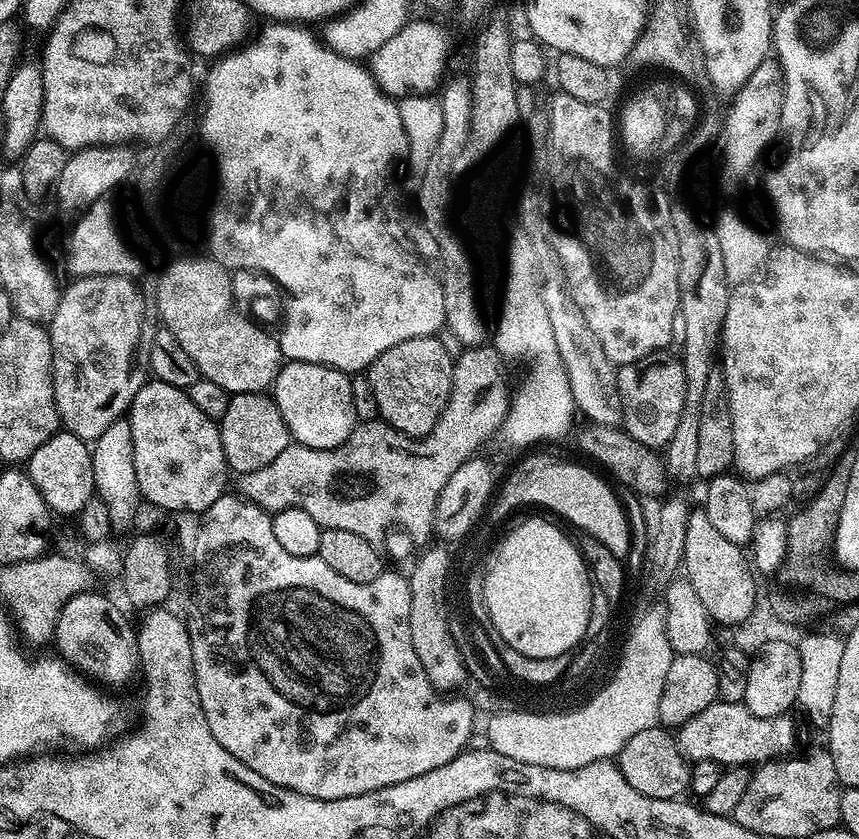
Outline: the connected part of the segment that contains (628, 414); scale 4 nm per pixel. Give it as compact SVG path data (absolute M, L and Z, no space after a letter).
M668 355L647 356L637 364L622 364L615 369L622 427L632 440L653 450L663 449L672 439L686 396L686 374L681 361Z

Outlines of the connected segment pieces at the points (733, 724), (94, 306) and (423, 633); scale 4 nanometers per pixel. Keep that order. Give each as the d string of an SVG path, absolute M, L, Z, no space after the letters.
M717 702L706 706L702 714L690 718L678 730L680 749L689 761L713 760L725 766L759 766L767 761L784 758L796 744L796 728L791 715L758 718L743 704Z
M81 276L71 282L73 284L69 288L61 291L50 323L54 402L63 431L94 442L113 422L127 413L138 390L149 379L146 333L149 331L150 304L144 301L137 281L127 276Z
M429 547L424 557L413 566L408 576L410 586L410 638L414 642L414 654L426 670L433 688L440 694L452 694L466 681L463 655L459 653L451 636L450 608L444 605L444 579L448 576L448 552L444 548Z

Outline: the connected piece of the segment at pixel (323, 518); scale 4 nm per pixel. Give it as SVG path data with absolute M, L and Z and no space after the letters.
M477 346L461 351L461 353L461 356L457 355L455 357L452 366L452 389L450 390L448 405L442 410L438 422L434 422L434 430L430 430L430 434L417 438L402 434L383 422L360 422L357 423L356 429L350 434L350 438L346 438L346 442L339 444L336 448L311 448L305 444L289 442L286 450L282 450L282 454L278 454L278 458L274 458L274 462L270 462L267 466L262 466L262 470L250 470L249 472L239 473L234 480L234 488L236 484L235 491L243 496L245 500L248 500L251 504L257 504L259 508L263 508L269 514L275 514L287 508L306 510L306 514L310 514L310 518L314 518L314 522L318 522L321 529L350 530L354 534L362 534L362 538L366 538L366 542L370 542L370 546L381 550L387 549L388 535L392 532L393 554L400 556L411 553L413 548L408 544L408 486L426 486L426 478L424 476L430 476L430 486L446 486L446 478L450 478L450 474L454 474L454 470L458 470L458 466L462 466L467 460L473 459L479 453L476 451L479 450L480 444L484 443L488 436L493 434L495 428L497 431L503 425L504 415L508 412L510 388L504 385L504 376L500 373L502 360L495 347Z

